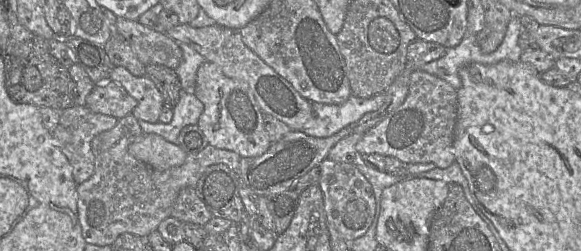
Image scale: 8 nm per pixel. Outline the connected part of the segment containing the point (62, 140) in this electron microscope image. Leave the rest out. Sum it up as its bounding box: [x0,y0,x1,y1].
[52,106,117,184]

